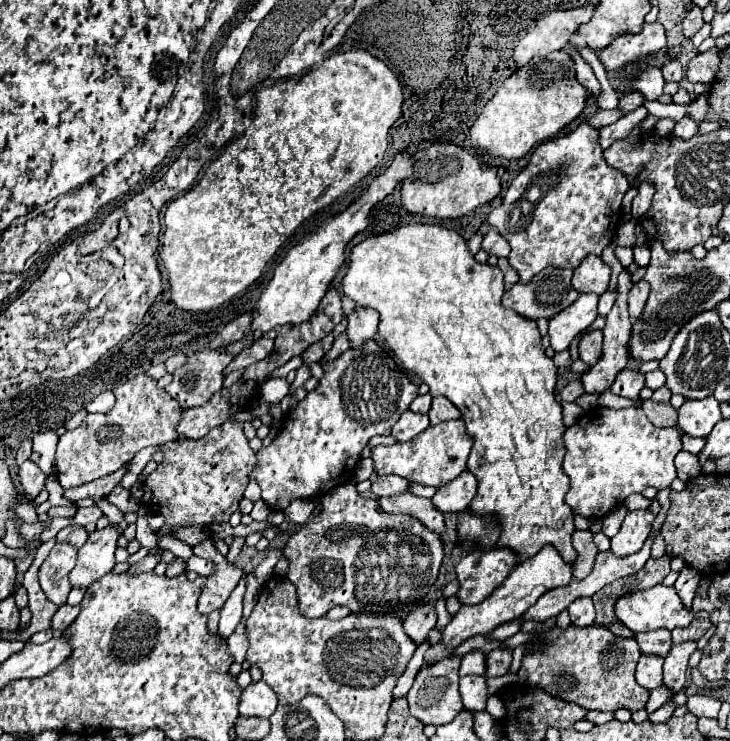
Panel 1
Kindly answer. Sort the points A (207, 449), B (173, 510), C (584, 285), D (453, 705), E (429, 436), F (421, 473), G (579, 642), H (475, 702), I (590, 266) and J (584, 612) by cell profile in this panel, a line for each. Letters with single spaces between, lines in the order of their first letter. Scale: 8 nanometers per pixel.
A B
C I
D
E F
G
H
J

